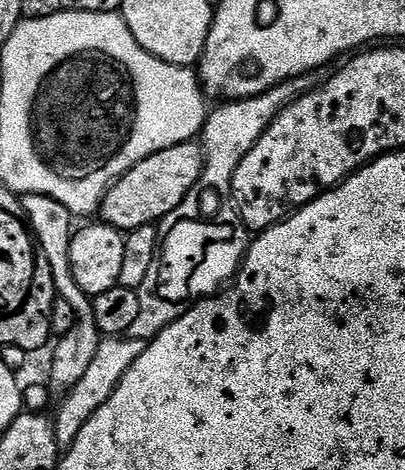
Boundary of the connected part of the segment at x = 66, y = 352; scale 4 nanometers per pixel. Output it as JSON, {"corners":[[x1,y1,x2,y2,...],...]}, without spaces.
{"corners":[[27,194,20,197,23,214,27,214,29,228,37,240,37,245,43,250,43,258,47,258,47,266,51,266,51,278,55,282,55,290,60,300,71,305,75,310,75,326,67,330,67,334,56,337,53,348,53,369,47,377,48,383,54,389,68,390,74,388,87,374,95,354,99,354,102,334,99,326,95,326,95,310,90,296,75,282,71,270,71,242,75,231,75,217,63,206,63,202,55,202,55,198,47,198,47,194]]}

